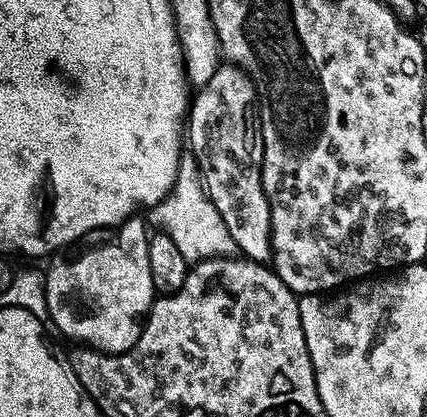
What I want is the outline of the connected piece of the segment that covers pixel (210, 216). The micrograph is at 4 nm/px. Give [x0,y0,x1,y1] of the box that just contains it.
[149,150,236,262]

